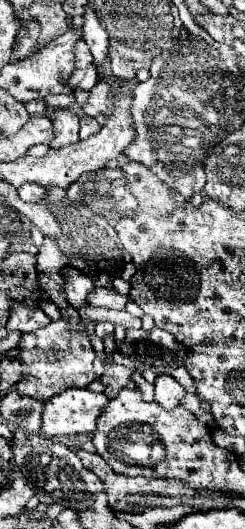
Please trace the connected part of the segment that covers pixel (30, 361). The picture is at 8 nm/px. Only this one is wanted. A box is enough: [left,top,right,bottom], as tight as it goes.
[16,319,96,401]

